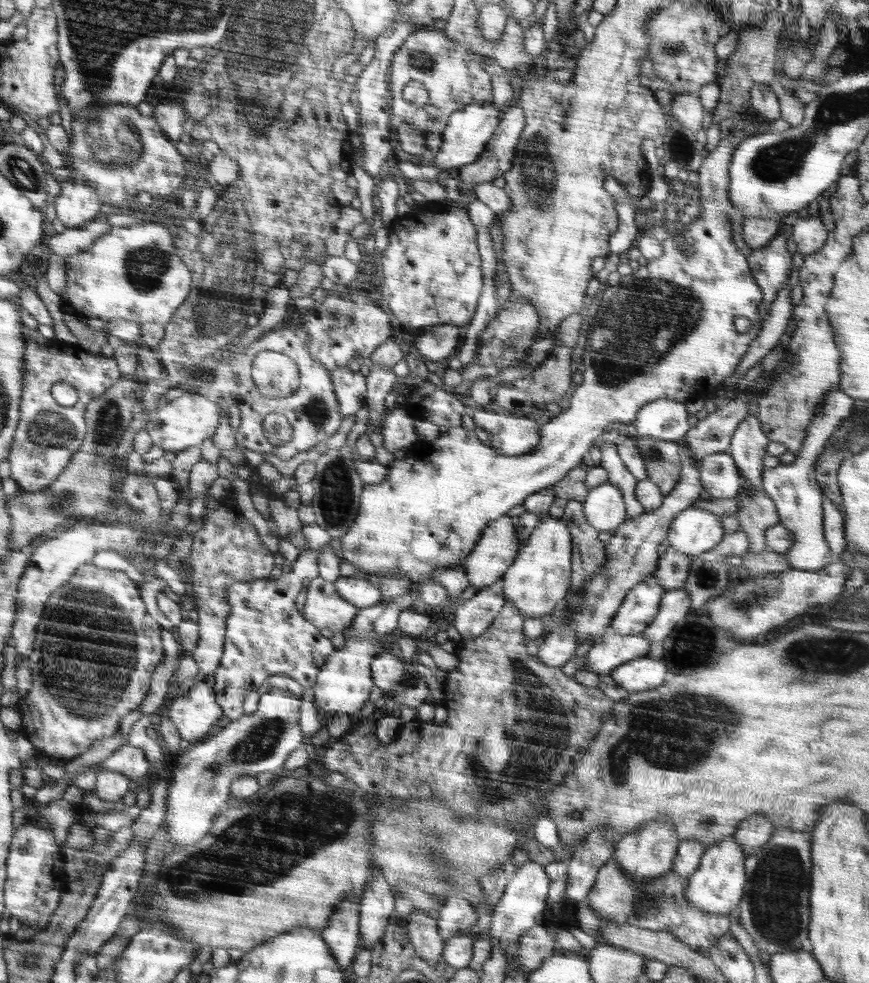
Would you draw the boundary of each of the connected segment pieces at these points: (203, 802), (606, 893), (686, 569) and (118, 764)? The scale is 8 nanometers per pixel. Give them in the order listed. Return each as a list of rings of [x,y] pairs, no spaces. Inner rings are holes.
[[[272,688],[267,692],[262,692],[258,710],[254,714],[231,721],[219,733],[207,736],[179,754],[169,786],[164,820],[171,852],[174,852],[174,848],[194,846],[200,839],[205,838],[217,814],[226,810],[226,796],[230,794],[228,788],[231,788],[230,784],[233,784],[234,780],[244,775],[256,776],[260,772],[277,773],[285,766],[288,755],[303,745],[300,729],[301,699],[302,696],[286,694],[286,691],[282,689]]]
[[[610,858],[598,869],[587,899],[591,908],[603,919],[651,931],[668,932],[696,951],[709,950],[729,930],[729,915],[710,914],[694,908],[685,897],[688,881],[689,876],[680,876],[669,870],[652,880],[635,882],[623,874],[619,864]]]
[[[667,545],[665,553],[659,557],[657,563],[656,581],[666,593],[684,587],[694,560],[696,556],[672,550]]]
[[[127,744],[115,750],[95,766],[98,770],[121,772],[130,779],[139,780],[152,766],[146,760],[144,752],[138,747]]]

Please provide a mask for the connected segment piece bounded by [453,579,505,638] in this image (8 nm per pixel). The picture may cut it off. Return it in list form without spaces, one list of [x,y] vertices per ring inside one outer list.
[[[502,579],[486,589],[478,590],[470,600],[460,603],[454,612],[454,628],[462,638],[476,638],[490,627],[503,608]]]

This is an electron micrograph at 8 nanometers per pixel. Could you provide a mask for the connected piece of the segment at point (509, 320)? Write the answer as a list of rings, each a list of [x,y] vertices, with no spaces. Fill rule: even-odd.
[[[526,300],[506,301],[504,308],[487,324],[482,333],[482,347],[478,352],[480,357],[478,364],[488,366],[495,364],[500,369],[507,366],[516,366],[524,358],[529,348],[537,338],[538,315],[531,304]]]

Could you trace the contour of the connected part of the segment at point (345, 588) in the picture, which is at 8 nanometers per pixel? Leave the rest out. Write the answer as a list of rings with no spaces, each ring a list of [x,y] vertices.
[[[341,576],[334,582],[334,585],[337,586],[338,596],[358,607],[359,610],[381,602],[380,585],[364,577]]]

